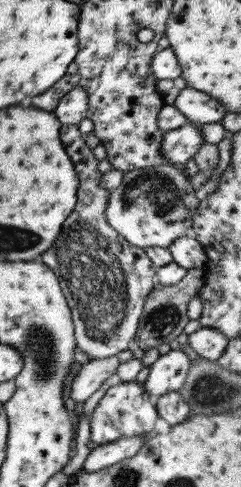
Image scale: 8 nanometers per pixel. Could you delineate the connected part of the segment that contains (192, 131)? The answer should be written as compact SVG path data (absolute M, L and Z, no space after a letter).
M187 121L177 129L164 131L159 155L167 164L185 164L201 149L204 141L196 124Z

